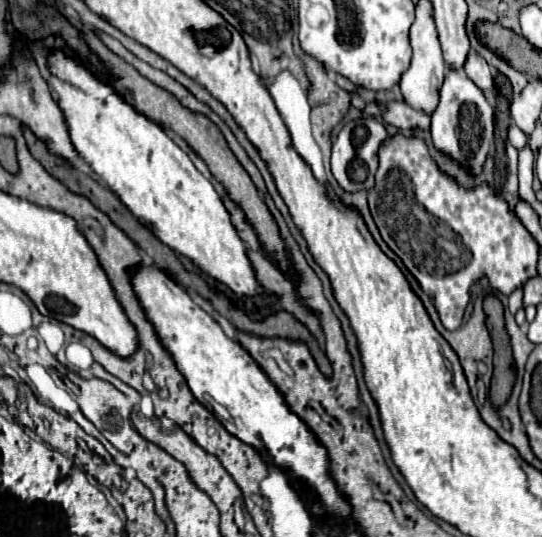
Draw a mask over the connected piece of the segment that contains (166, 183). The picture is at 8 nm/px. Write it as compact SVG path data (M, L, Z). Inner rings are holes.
M63 52L49 54L47 68L51 74L51 84L59 94L59 108L65 114L73 146L77 148L79 156L111 186L111 190L133 212L133 216L143 226L147 226L163 244L183 256L189 256L199 270L231 288L237 296L253 298L263 292L255 276L253 264L247 258L245 242L243 238L239 238L239 232L231 222L231 214L227 214L223 196L215 190L213 182L195 166L187 150L181 148L153 120L135 112L133 106L129 106L121 96L117 96L109 84L103 84L101 78L97 78L79 62L67 58Z

